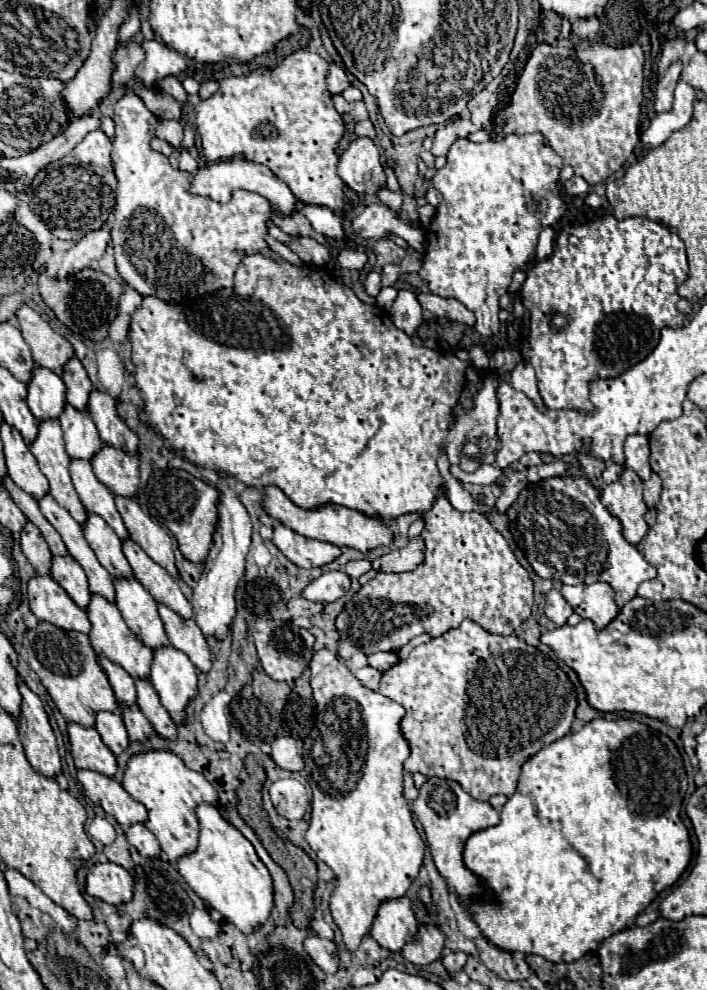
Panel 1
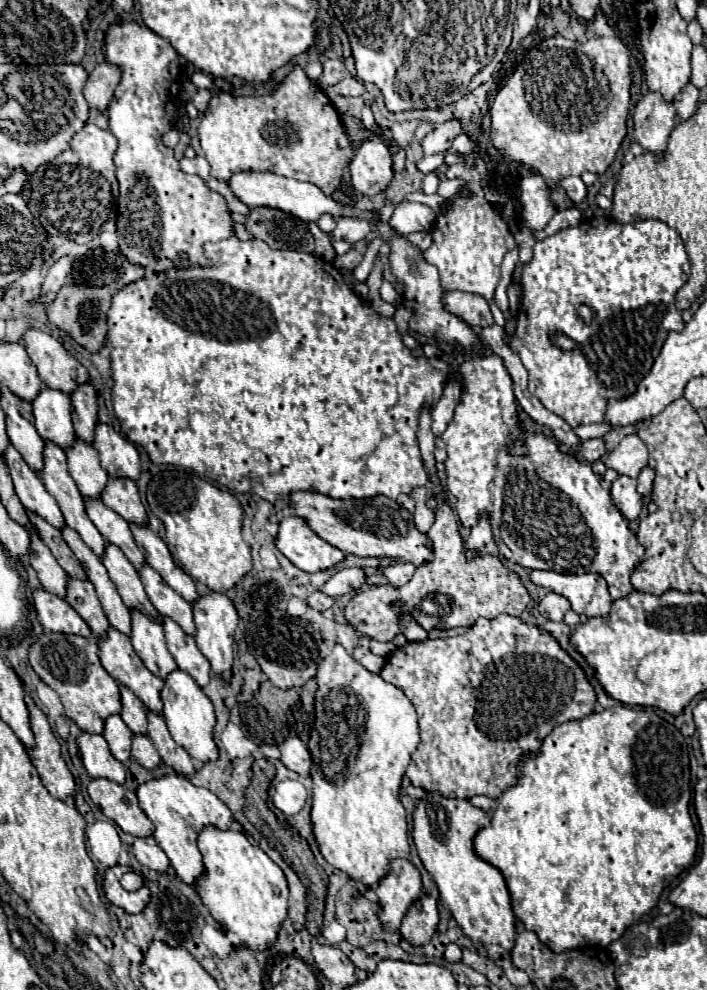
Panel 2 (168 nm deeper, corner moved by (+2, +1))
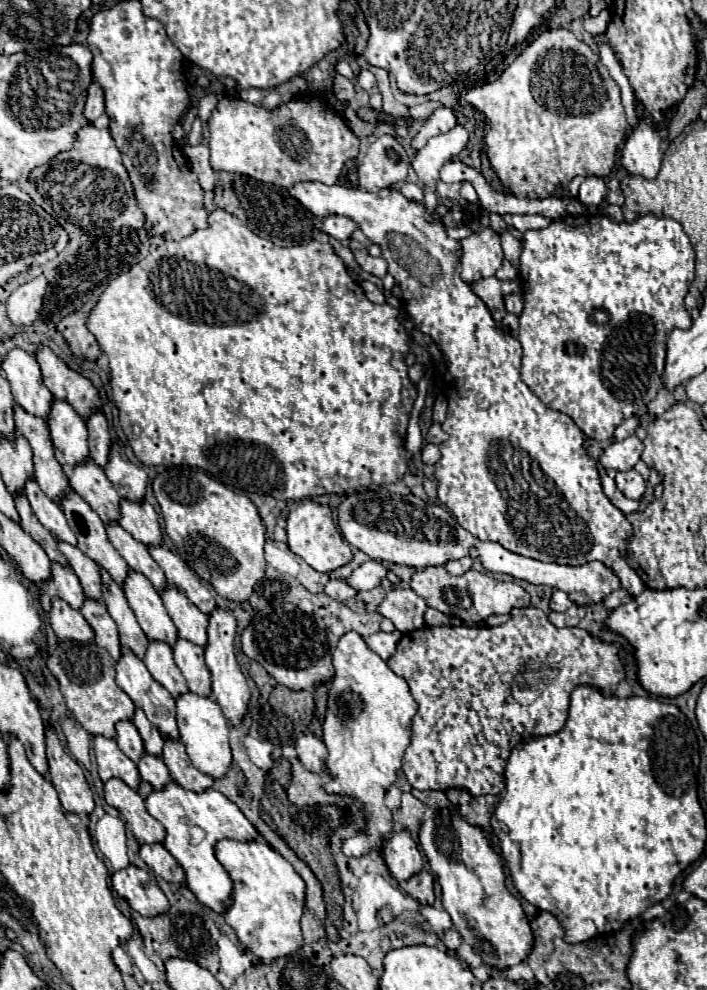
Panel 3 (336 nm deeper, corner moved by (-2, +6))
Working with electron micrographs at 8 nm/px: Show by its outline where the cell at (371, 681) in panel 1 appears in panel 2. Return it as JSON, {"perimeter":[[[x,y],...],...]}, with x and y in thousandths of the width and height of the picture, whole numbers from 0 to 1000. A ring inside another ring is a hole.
{"perimeter":[[[521,660],[521,662],[515,662],[515,666],[509,668],[512,670],[512,674],[515,676],[521,676],[523,680],[537,680],[540,678],[540,674],[543,674],[543,664],[535,664],[535,662],[529,662],[529,660]]]}

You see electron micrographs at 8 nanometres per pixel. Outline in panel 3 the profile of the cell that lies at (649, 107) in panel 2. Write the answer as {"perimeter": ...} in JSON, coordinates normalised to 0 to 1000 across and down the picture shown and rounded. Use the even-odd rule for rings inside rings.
{"perimeter":[[[905,121],[902,129],[885,141],[885,147],[880,152],[880,168],[894,178],[908,178],[922,182],[931,178],[936,158],[939,154],[934,135],[928,133],[925,127]]]}

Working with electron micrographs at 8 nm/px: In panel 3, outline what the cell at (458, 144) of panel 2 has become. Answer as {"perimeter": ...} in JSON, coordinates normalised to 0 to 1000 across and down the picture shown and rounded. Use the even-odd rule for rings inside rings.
{"perimeter":[[[645,125],[639,131],[634,131],[631,135],[622,135],[611,141],[605,141],[605,145],[591,152],[583,170],[588,172],[591,180],[597,182],[597,192],[600,192],[600,204],[603,210],[611,214],[614,222],[622,222],[622,218],[614,214],[617,204],[620,204],[620,196],[617,196],[617,184],[620,184],[620,174],[628,168],[628,164],[639,162],[642,158],[648,158],[653,154],[653,149],[659,149],[662,143],[662,131],[651,125]]]}

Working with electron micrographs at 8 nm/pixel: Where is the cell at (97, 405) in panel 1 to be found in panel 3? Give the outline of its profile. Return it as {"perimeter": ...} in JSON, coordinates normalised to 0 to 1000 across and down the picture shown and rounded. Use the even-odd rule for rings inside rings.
{"perimeter":[[[161,448],[153,471],[147,475],[150,483],[158,487],[158,491],[170,499],[170,503],[184,505],[184,507],[204,507],[209,481],[198,471],[173,465],[170,457],[173,457],[173,451]]]}

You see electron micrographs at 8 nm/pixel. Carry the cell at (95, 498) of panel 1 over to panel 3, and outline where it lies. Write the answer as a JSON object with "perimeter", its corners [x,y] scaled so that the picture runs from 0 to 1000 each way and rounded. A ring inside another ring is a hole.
{"perimeter":[[[153,529],[150,537],[153,537],[153,543],[156,543],[158,552],[178,566],[181,574],[187,578],[204,580],[215,588],[215,592],[223,598],[229,598],[235,594],[232,578],[226,578],[226,572],[215,566],[215,562],[209,560],[209,554],[204,549],[198,549],[195,545],[190,545],[181,537],[175,537],[175,533],[170,533],[170,529]]]}

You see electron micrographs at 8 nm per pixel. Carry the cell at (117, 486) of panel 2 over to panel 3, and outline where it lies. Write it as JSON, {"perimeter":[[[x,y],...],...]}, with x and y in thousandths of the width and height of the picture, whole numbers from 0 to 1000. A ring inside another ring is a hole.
{"perimeter":[[[173,505],[173,523],[170,531],[187,539],[204,552],[226,552],[229,549],[229,535],[223,529],[223,519],[209,507],[181,507]]]}

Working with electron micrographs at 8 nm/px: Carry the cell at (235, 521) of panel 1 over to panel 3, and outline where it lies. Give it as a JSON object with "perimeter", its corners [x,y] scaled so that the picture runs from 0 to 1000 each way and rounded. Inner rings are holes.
{"perimeter":[[[306,614],[297,622],[297,632],[294,632],[294,653],[291,653],[291,673],[300,679],[300,701],[297,705],[311,713],[317,723],[328,733],[339,733],[348,717],[351,717],[351,707],[354,707],[354,695],[351,689],[334,669],[331,663],[331,640],[334,640],[334,626],[325,618]]]}

